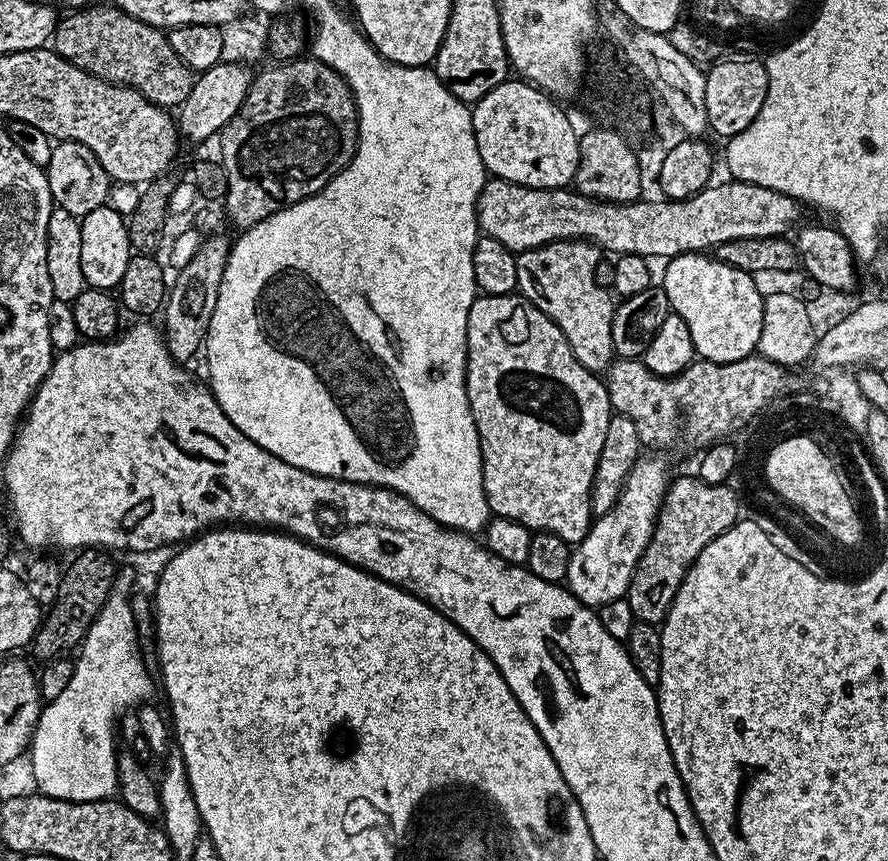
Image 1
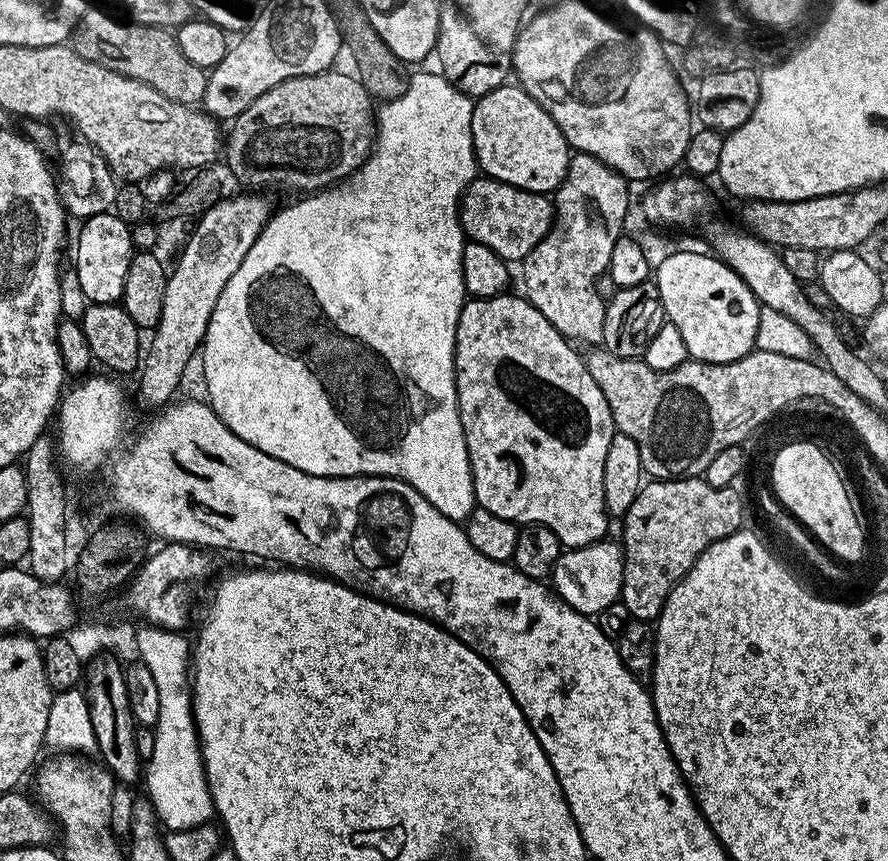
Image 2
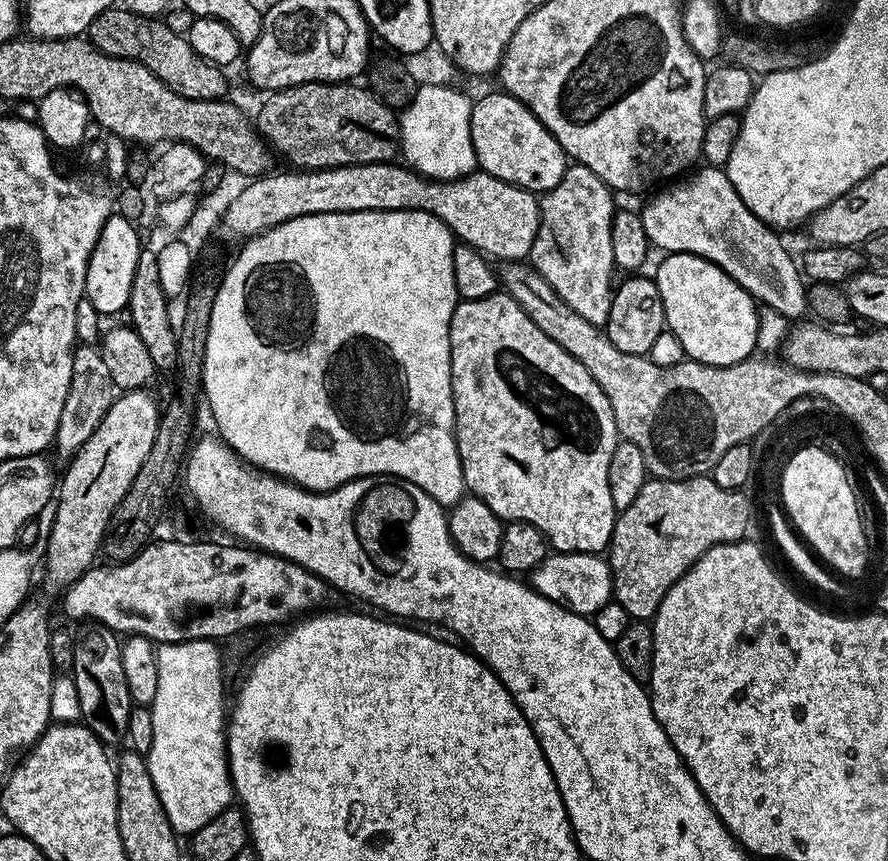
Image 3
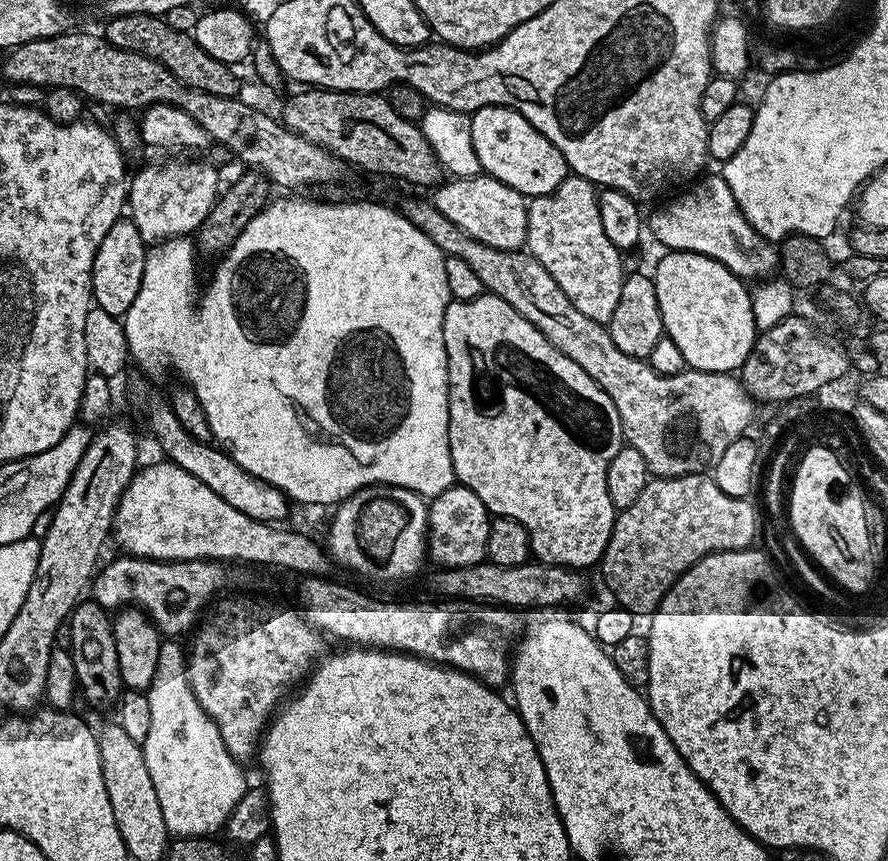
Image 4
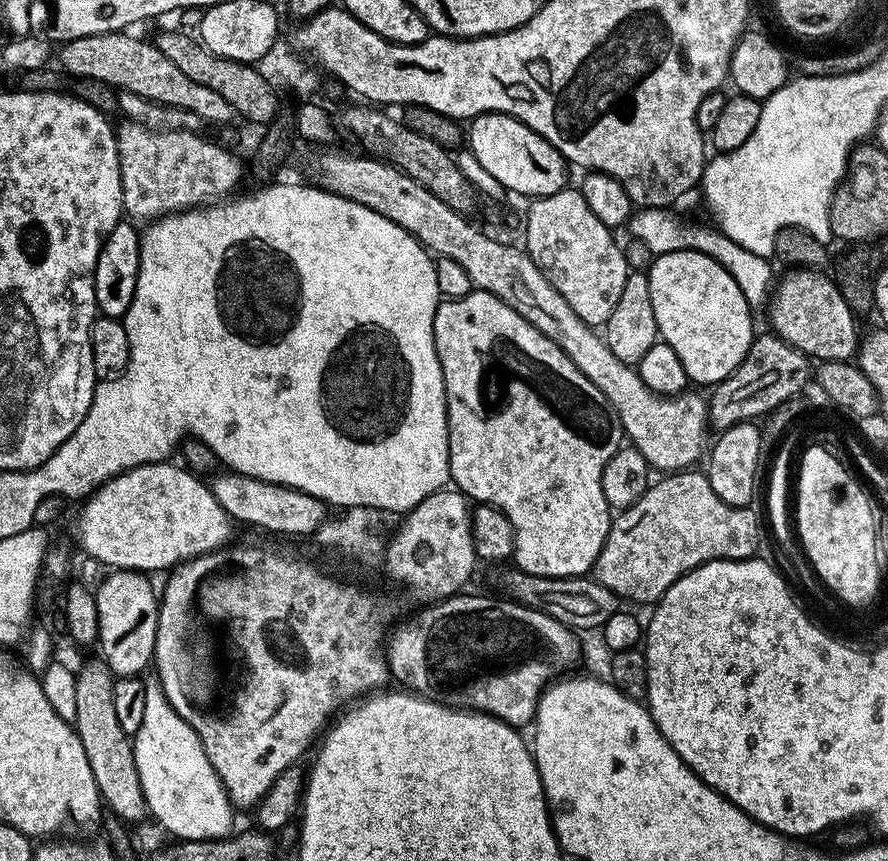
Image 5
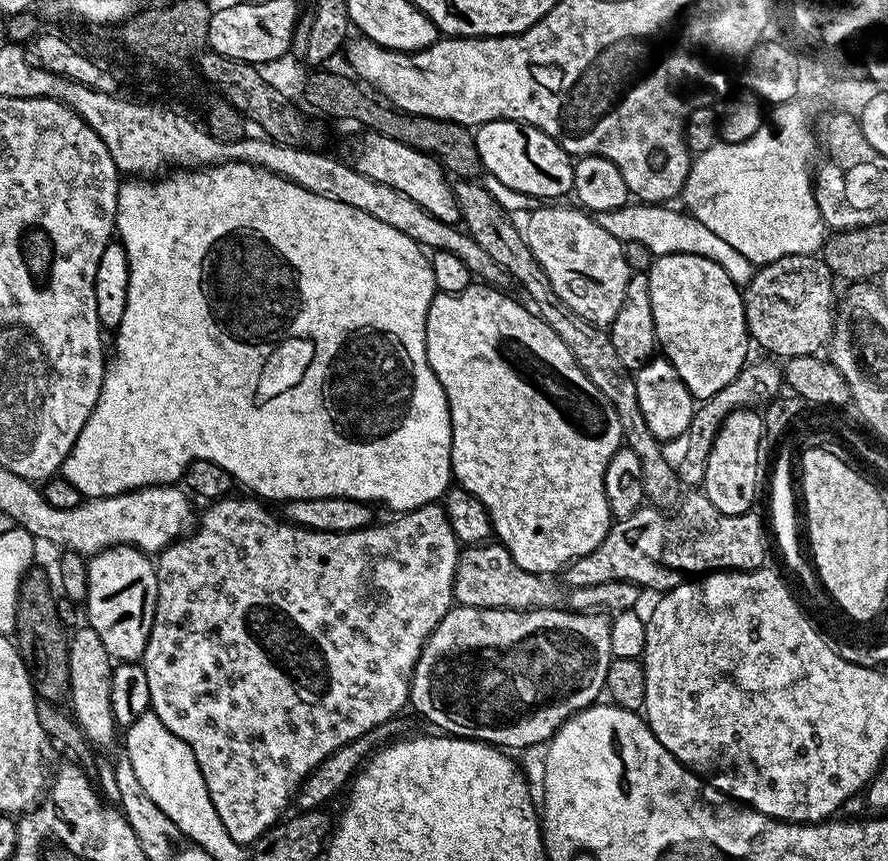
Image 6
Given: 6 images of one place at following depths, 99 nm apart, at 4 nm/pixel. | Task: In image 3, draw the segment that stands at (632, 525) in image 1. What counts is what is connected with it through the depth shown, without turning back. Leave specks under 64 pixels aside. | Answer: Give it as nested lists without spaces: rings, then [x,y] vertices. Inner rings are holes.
[[[553,551],[531,572],[530,583],[534,591],[550,598],[550,602],[589,618],[613,599],[612,568],[603,555],[595,552]]]

